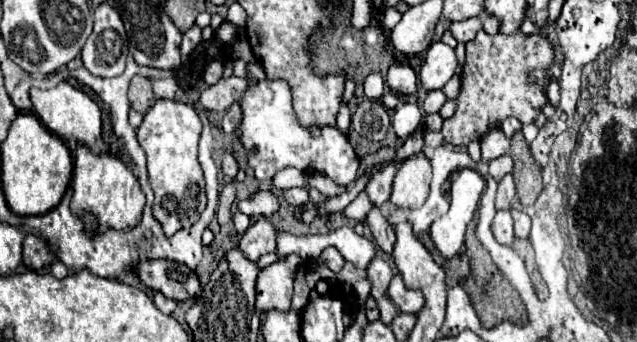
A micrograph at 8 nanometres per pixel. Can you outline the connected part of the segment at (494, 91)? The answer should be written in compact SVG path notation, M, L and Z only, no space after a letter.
M545 28L539 32L527 36L523 32L515 34L495 34L489 36L487 32L479 32L475 40L467 42L467 58L463 66L463 76L461 76L461 92L457 96L457 110L451 118L443 120L443 128L439 132L427 132L425 134L425 148L433 150L443 144L451 146L467 146L473 140L481 140L487 132L493 128L499 128L501 122L509 116L515 116L521 124L533 124L535 116L539 116L539 108L547 104L547 84L553 78L551 76L551 66L555 60L553 46L545 34Z

